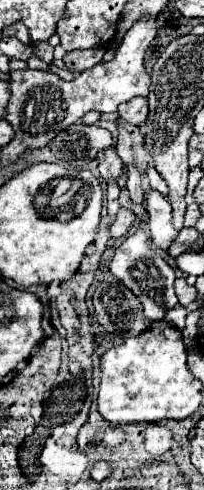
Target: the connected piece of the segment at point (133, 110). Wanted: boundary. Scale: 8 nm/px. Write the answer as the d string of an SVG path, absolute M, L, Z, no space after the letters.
M135 97L127 103L121 103L117 113L121 119L125 119L131 125L143 123L147 119L147 97Z

